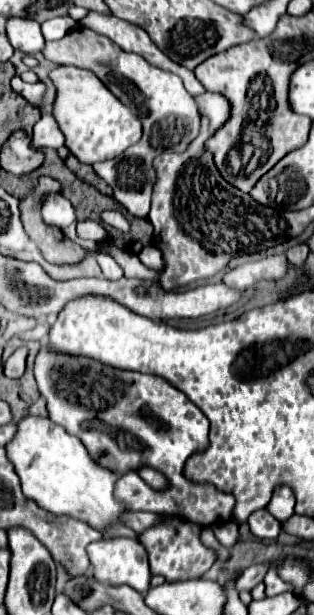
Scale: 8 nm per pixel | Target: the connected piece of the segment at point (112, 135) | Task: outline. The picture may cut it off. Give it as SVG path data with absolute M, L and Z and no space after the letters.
M60 65L50 71L50 81L56 87L52 115L66 137L66 147L82 163L98 163L118 157L124 149L142 137L142 123L122 105L106 85L88 69Z

